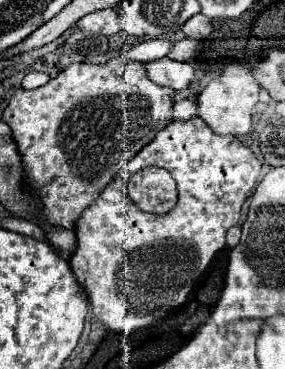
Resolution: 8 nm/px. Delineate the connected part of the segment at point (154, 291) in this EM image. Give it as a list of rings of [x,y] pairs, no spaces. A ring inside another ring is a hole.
[[[201,118],[171,122],[165,126],[153,142],[127,162],[121,174],[117,174],[115,180],[101,192],[97,202],[91,204],[77,220],[77,248],[69,266],[79,286],[89,294],[95,316],[111,331],[132,333],[161,320],[173,308],[179,308],[185,300],[187,302],[187,294],[193,290],[195,282],[201,283],[215,254],[225,246],[225,232],[239,222],[241,206],[253,192],[259,172],[261,162],[247,146],[243,146],[235,136],[217,136]],[[149,166],[165,168],[177,180],[179,202],[167,216],[141,212],[129,200],[125,184],[135,172]]]

